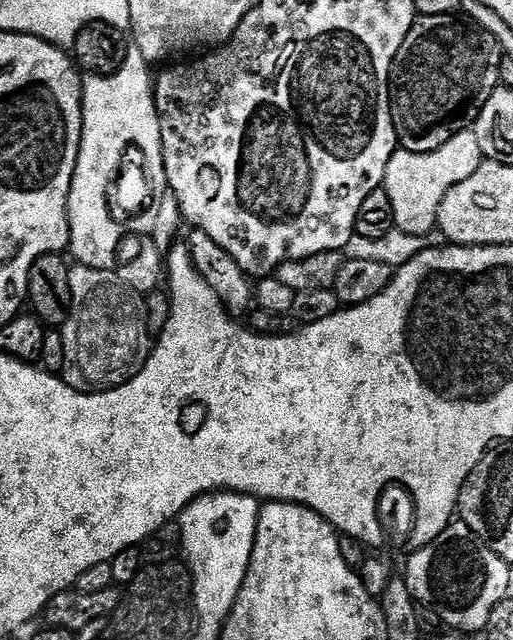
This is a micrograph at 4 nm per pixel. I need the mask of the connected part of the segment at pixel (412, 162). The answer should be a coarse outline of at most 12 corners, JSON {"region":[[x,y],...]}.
{"region":[[473,129],[436,152],[401,148],[384,183],[395,227],[427,234],[483,161]]}

